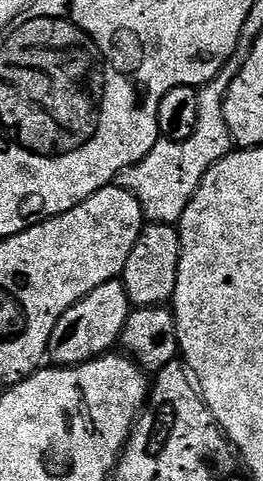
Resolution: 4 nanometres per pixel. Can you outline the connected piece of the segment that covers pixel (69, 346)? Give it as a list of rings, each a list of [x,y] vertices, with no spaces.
[[[122,279],[105,282],[105,286],[97,286],[81,302],[77,302],[53,326],[53,334],[49,338],[46,359],[56,368],[72,368],[99,356],[106,356],[112,351],[111,347],[119,344],[119,335],[123,333],[125,322],[133,311],[133,305]]]

